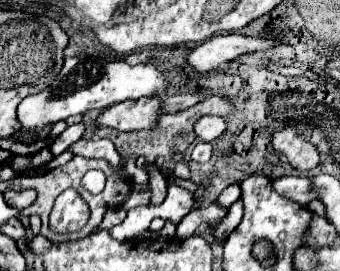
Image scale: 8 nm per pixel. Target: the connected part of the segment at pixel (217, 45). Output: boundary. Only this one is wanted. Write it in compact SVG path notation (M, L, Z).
M218 35L210 37L208 41L196 45L192 51L188 51L186 61L188 65L198 73L208 73L216 69L218 65L236 59L238 55L252 53L252 51L264 51L272 45L280 43L284 35L268 35L268 37L246 37L246 35Z

